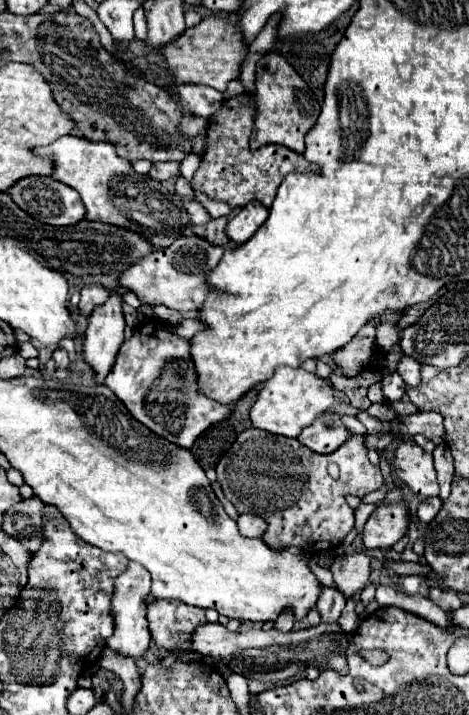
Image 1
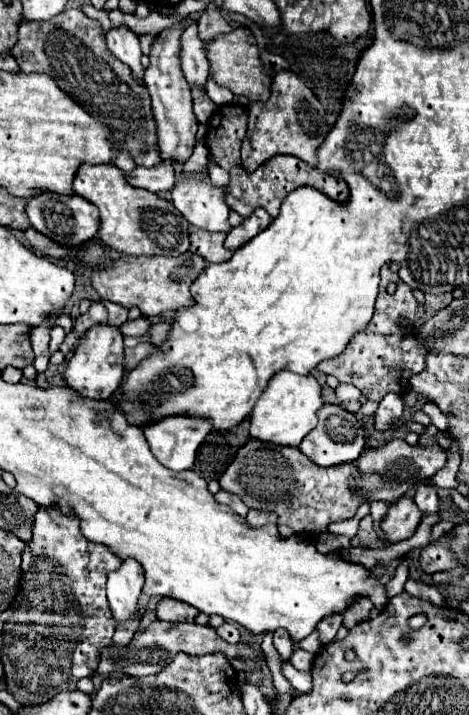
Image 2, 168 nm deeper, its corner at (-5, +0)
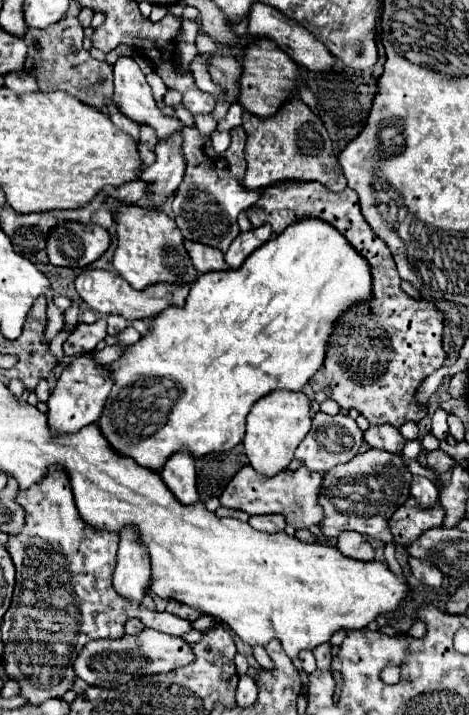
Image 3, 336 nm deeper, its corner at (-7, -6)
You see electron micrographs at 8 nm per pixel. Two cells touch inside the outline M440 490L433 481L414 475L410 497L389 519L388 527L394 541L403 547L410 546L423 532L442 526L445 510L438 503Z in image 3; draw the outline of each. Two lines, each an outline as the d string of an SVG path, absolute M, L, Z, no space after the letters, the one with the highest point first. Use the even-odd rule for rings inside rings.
M414 475L410 486L410 497L415 498L425 509L435 506L439 501L440 490L433 481L421 475Z
M409 497L389 519L388 527L394 541L403 547L410 546L423 532L442 526L445 510L440 503L425 509L417 500Z

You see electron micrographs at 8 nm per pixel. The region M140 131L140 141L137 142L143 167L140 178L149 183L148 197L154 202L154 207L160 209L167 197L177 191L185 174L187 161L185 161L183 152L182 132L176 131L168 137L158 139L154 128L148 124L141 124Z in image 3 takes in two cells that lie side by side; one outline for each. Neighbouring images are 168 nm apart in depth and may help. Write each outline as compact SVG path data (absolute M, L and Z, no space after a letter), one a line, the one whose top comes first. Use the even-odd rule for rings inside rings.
M141 124L140 131L140 141L137 142L137 145L142 167L144 168L155 163L156 156L154 150L158 142L158 137L154 128L148 124Z
M182 132L158 139L155 146L155 163L144 167L140 178L149 183L148 197L160 209L168 196L177 191L183 180L187 161L183 152Z

